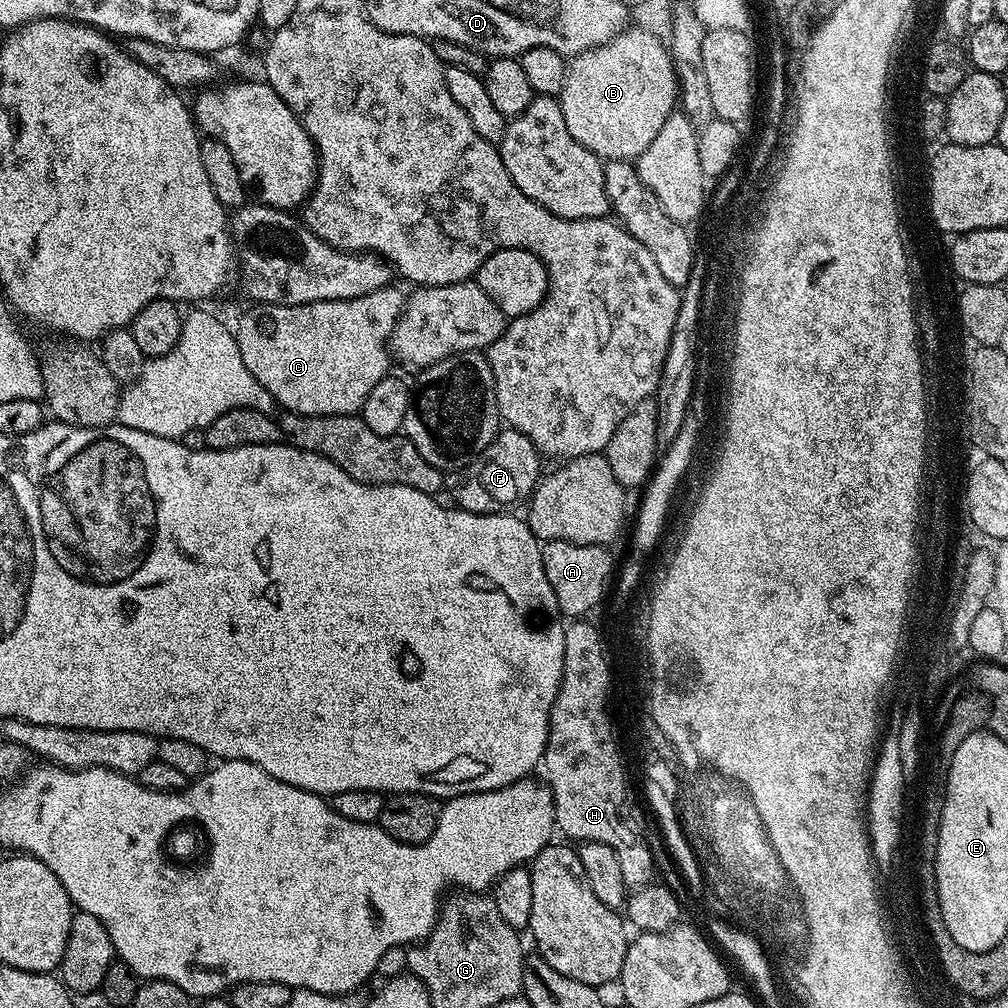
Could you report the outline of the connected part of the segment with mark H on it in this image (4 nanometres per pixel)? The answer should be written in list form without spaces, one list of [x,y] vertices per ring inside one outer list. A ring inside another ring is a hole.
[[[564,629],[564,669],[558,694],[554,698],[554,706],[550,710],[548,723],[548,741],[544,747],[542,761],[543,779],[552,791],[556,828],[564,831],[572,842],[602,842],[610,846],[618,854],[618,863],[622,865],[624,886],[629,890],[642,888],[653,883],[652,852],[650,844],[638,838],[628,820],[622,822],[621,812],[621,775],[620,764],[617,763],[616,748],[613,747],[612,735],[608,729],[607,716],[604,714],[605,693],[607,691],[607,673],[602,670],[582,670],[578,660],[578,642],[574,642],[574,634]]]

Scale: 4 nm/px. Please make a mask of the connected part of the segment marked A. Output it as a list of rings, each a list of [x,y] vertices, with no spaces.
[[[549,540],[543,549],[546,578],[550,578],[550,587],[554,590],[554,598],[558,598],[561,613],[568,618],[587,617],[591,608],[603,602],[604,591],[609,591],[614,576],[609,549],[598,544],[571,544],[565,540]]]

